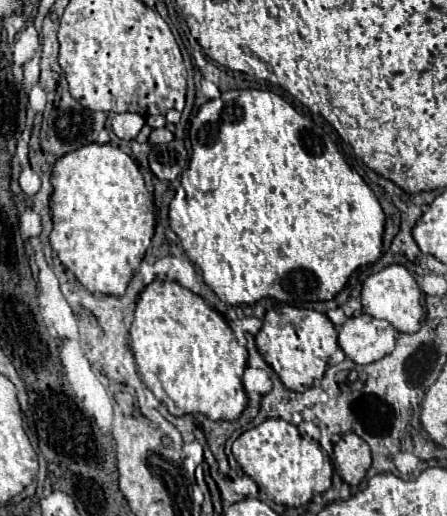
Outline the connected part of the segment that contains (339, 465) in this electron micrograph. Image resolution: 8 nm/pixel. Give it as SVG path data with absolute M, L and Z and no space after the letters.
M348 432L334 444L336 472L350 486L358 486L364 480L370 464L372 464L370 448L358 434Z

